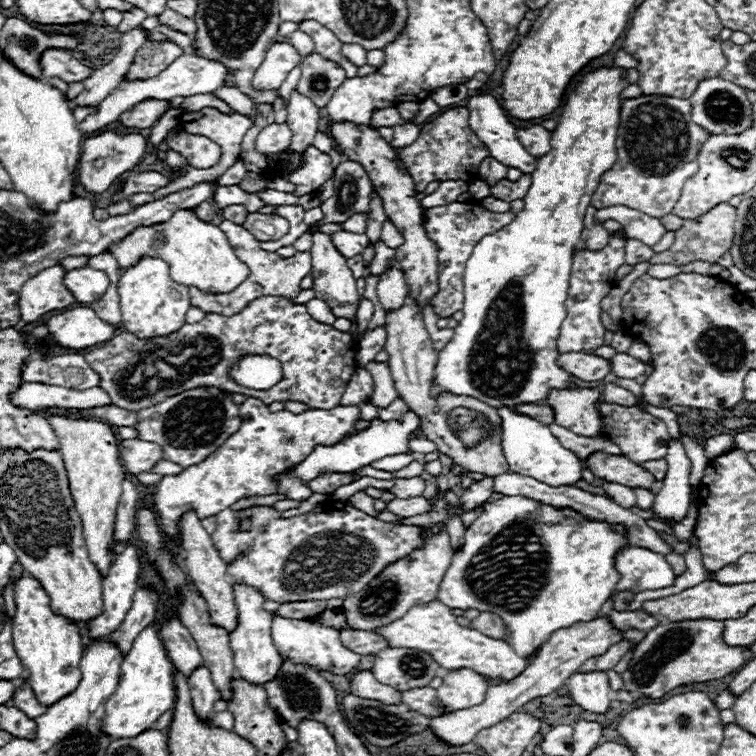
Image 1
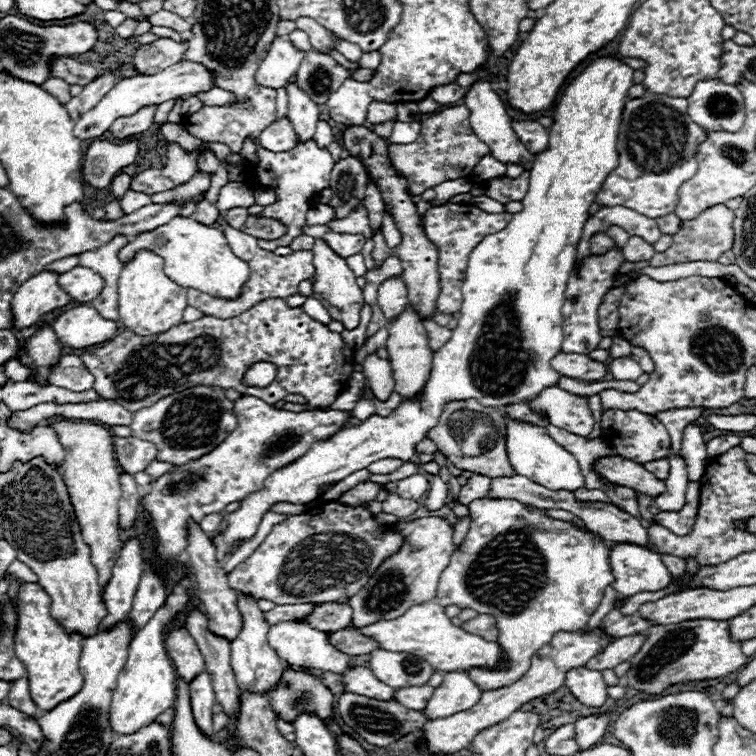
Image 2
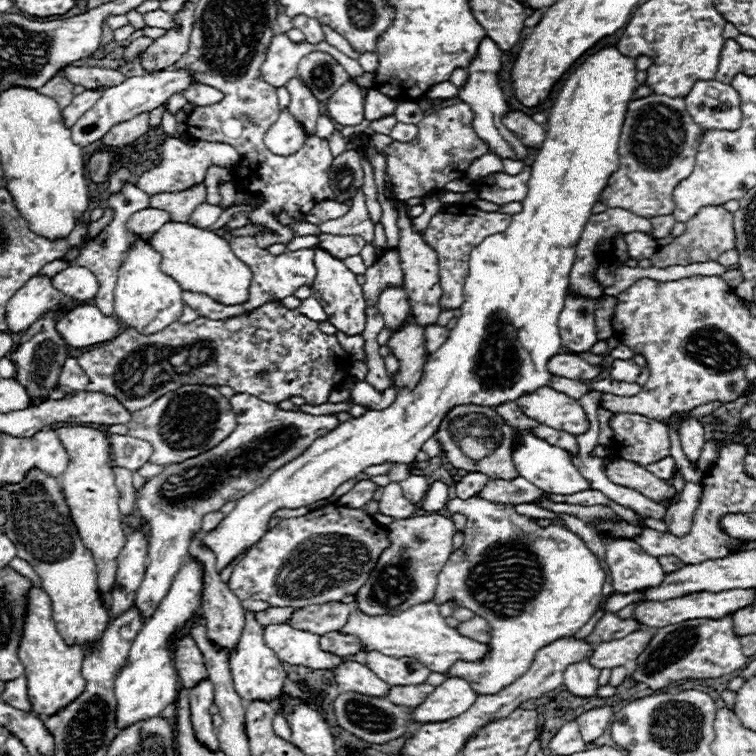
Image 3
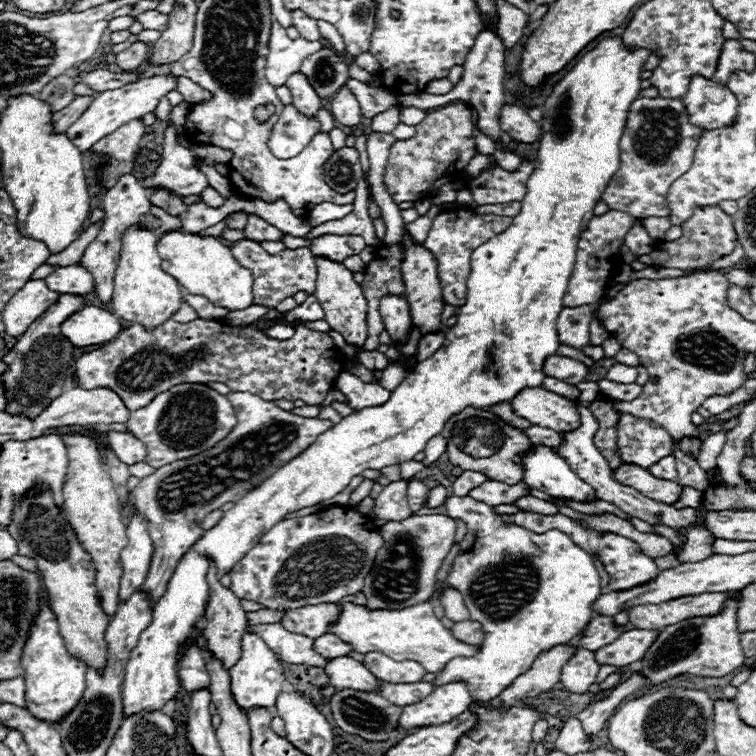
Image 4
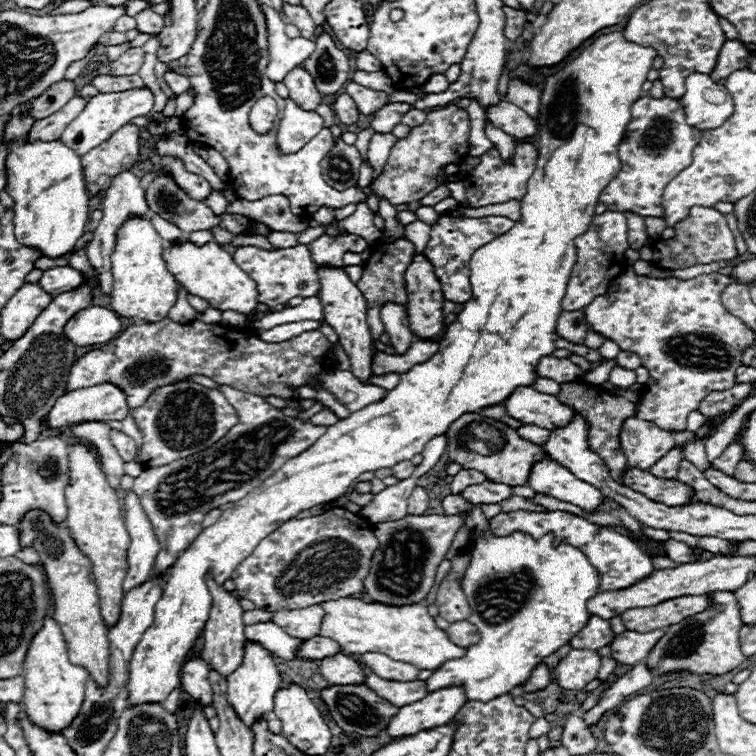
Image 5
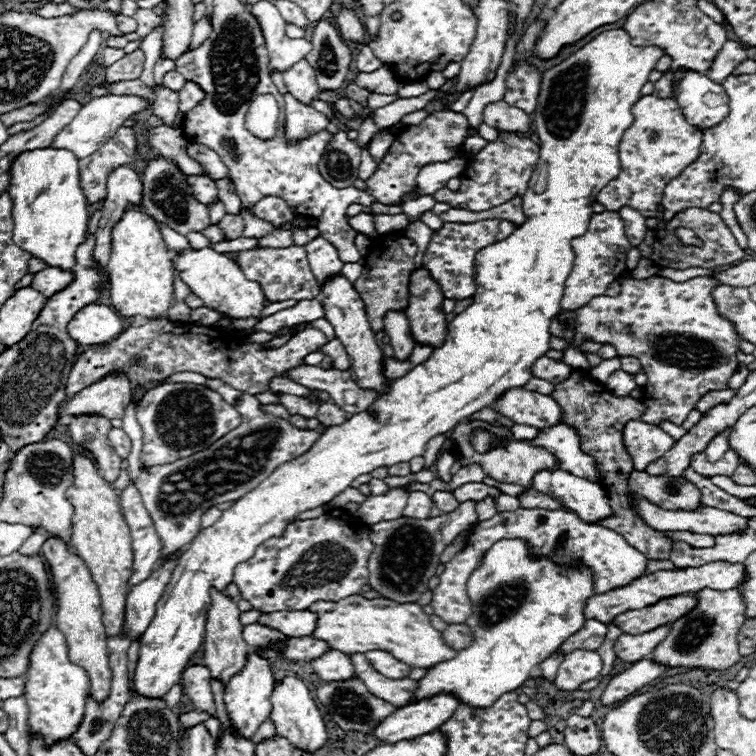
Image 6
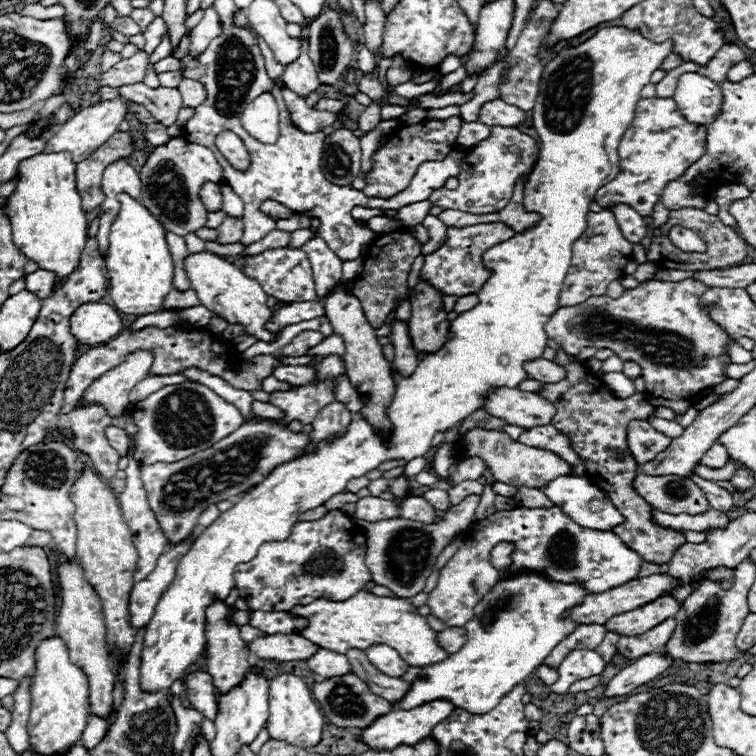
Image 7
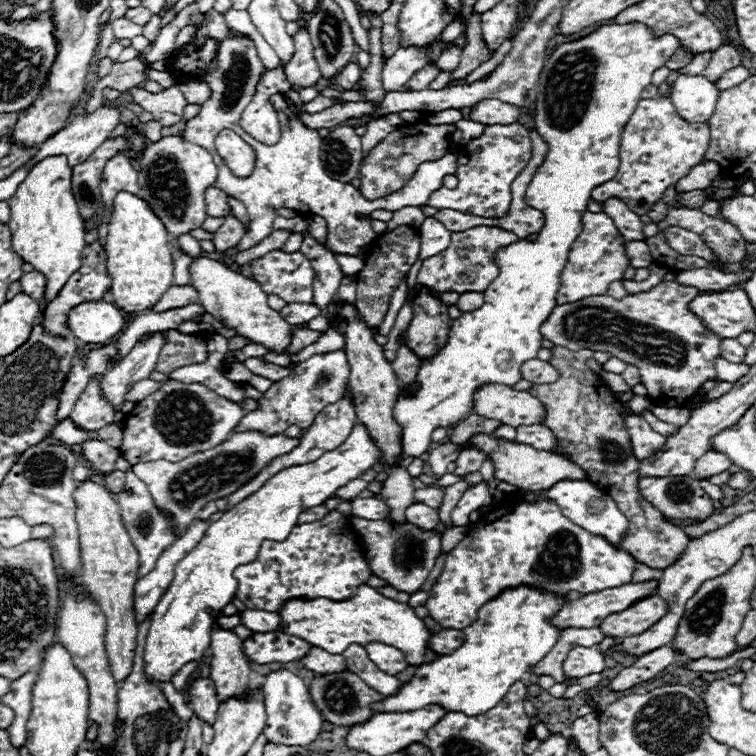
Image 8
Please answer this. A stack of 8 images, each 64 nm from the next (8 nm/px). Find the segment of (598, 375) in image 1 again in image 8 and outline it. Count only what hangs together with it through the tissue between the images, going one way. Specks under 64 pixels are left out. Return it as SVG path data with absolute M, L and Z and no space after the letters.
M528 360L520 366L522 378L532 382L532 384L550 384L552 380L558 380L558 370L554 366L550 366L548 362L542 360Z

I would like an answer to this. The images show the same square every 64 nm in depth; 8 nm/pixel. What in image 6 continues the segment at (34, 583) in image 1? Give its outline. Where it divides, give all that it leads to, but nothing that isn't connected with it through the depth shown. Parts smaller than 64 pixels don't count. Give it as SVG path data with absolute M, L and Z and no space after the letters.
M52 626L40 638L40 642L36 642L30 654L30 668L26 674L26 688L24 688L30 732L40 734L48 746L60 740L68 740L78 730L84 718L88 688L90 684L86 670L70 662L66 640L62 632Z

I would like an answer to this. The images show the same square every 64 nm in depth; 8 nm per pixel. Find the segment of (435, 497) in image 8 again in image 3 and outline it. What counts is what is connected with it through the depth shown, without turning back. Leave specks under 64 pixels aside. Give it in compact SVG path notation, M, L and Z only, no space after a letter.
M452 498L448 500L446 508L450 514L464 514L468 522L464 530L464 544L450 556L448 564L438 576L434 602L446 604L456 600L456 604L472 610L476 616L484 616L492 628L488 654L476 662L456 662L446 672L446 678L458 676L468 680L478 696L496 694L528 672L534 654L540 648L556 642L558 638L574 636L594 616L600 600L604 598L602 584L606 574L600 568L596 556L574 532L560 526L538 528L526 516L516 514L512 504L494 504L484 498Z

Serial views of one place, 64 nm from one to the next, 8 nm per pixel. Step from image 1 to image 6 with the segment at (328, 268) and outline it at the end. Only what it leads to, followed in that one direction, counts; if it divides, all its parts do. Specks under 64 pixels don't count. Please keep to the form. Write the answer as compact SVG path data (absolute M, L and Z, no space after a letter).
M334 276L332 280L326 280L320 300L322 300L324 312L326 312L324 318L334 326L336 338L342 340L342 344L348 352L348 360L350 360L348 370L352 372L352 380L356 380L356 384L360 384L360 388L372 388L378 394L378 398L388 394L390 384L388 384L388 378L382 374L384 356L376 342L376 334L368 324L364 302L362 302L360 294L354 290L352 282L348 282L344 276Z

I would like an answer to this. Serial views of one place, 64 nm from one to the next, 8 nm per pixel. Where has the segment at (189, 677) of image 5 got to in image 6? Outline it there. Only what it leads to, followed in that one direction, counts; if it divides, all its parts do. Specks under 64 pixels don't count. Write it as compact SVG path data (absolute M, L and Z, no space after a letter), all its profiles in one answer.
M190 666L184 670L180 680L184 694L190 698L196 710L214 716L214 698L210 690L210 670L206 666Z

